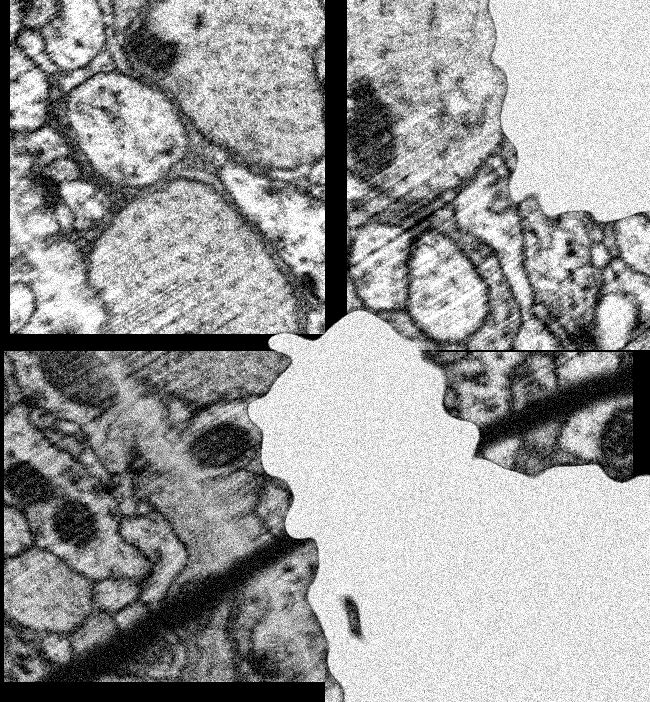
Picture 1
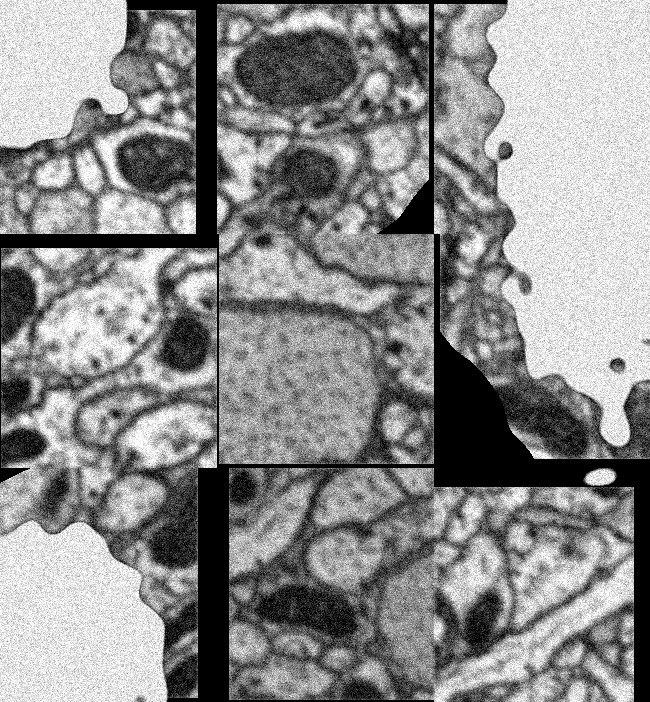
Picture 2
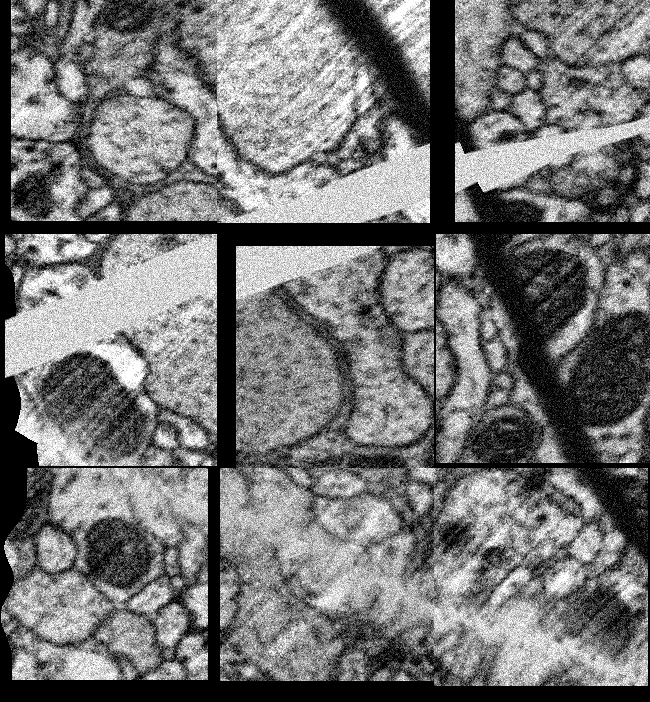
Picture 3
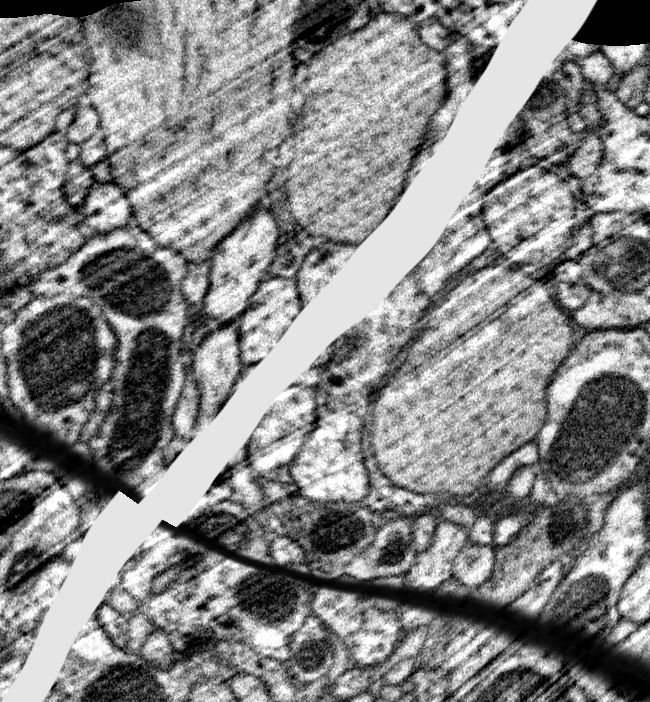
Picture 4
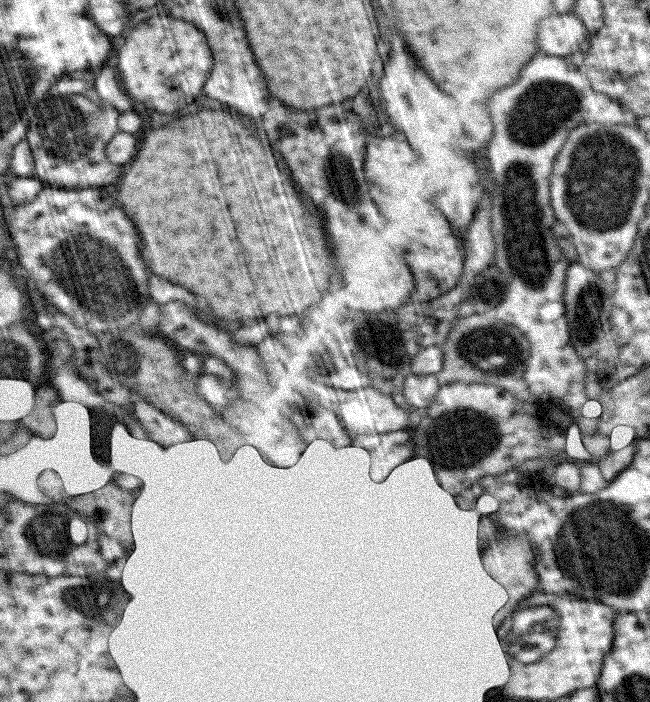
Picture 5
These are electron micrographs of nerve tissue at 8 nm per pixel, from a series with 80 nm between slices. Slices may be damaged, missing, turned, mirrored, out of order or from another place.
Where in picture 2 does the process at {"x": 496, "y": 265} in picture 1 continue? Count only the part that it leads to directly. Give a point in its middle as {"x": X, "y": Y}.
{"x": 98, "y": 421}

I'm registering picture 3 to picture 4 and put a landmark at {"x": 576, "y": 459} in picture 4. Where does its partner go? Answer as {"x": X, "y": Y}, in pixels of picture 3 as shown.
{"x": 111, "y": 430}

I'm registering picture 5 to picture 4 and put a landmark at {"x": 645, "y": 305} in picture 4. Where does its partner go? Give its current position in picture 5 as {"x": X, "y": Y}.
{"x": 48, "y": 166}

